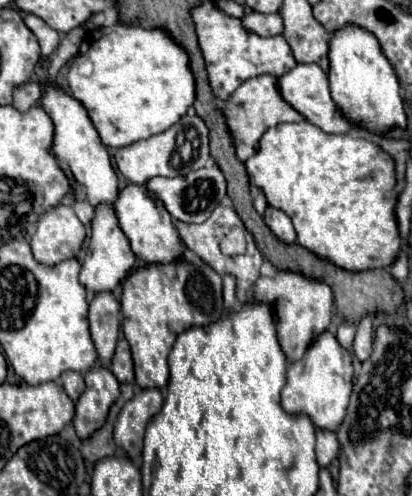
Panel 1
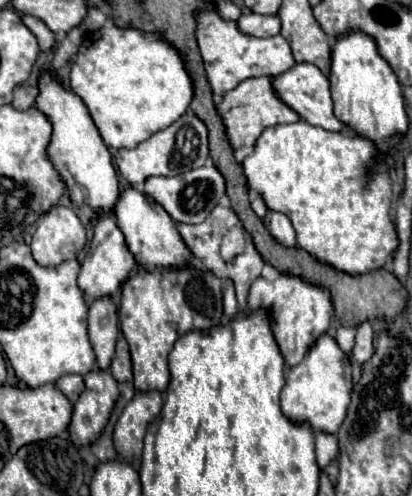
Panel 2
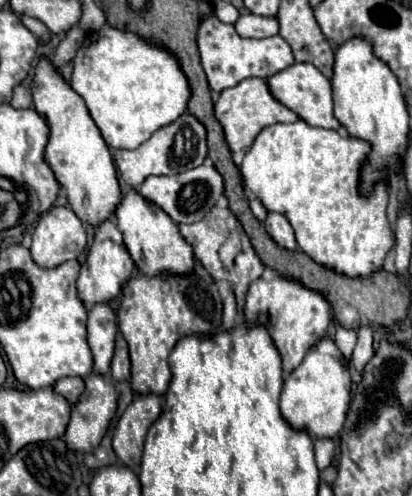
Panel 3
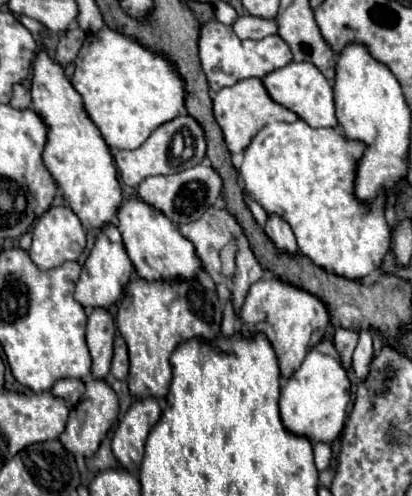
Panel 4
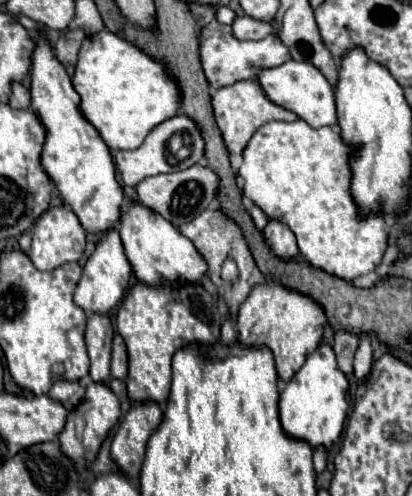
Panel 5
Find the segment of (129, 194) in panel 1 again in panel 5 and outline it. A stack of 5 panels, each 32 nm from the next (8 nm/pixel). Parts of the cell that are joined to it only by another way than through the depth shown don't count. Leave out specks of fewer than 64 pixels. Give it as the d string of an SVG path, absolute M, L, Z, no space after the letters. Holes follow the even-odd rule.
M138 202L128 204L128 208L120 214L118 232L124 240L124 252L128 260L132 260L132 270L138 280L144 280L144 284L160 284L164 280L192 282L206 274L206 264L200 260L194 244L182 236L164 216Z

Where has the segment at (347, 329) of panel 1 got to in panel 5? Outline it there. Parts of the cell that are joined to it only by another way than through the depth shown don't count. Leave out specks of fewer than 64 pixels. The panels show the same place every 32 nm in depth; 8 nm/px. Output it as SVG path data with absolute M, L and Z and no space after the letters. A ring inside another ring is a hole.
M338 330L334 336L334 352L340 364L340 370L344 374L352 374L352 360L354 360L354 352L356 352L356 344L358 344L358 334L354 332L346 332L346 330Z

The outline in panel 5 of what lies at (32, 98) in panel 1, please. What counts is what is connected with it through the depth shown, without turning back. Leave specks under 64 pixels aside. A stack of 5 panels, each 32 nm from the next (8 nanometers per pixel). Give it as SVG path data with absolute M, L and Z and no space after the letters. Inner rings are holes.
M22 84L12 86L12 98L10 98L12 108L30 108L30 92Z

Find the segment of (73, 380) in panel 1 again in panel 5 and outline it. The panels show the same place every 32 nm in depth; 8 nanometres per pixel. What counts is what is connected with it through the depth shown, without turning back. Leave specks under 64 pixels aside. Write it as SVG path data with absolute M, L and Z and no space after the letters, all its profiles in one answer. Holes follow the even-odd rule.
M58 380L50 388L48 396L54 400L60 400L68 410L72 410L84 398L84 386L80 382L72 382L72 380Z

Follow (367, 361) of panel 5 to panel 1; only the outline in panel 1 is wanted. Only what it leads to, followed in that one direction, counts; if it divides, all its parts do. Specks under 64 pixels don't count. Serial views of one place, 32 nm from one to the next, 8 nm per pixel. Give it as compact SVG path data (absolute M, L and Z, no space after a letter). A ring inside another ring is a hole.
M366 314L358 322L358 332L354 338L354 356L364 362L372 354L372 316Z

